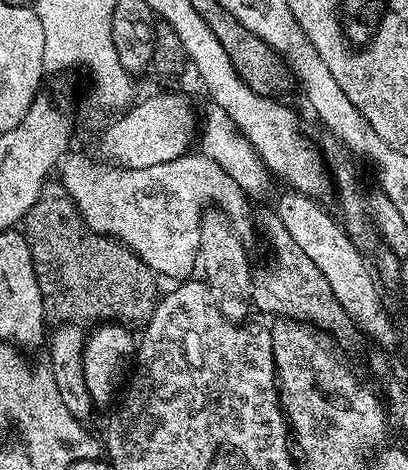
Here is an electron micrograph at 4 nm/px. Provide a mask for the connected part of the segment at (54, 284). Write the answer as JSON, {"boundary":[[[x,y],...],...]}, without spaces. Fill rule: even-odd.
{"boundary":[[[59,180],[45,181],[42,191],[38,191],[38,199],[34,199],[34,207],[30,207],[24,217],[22,232],[30,247],[38,291],[42,291],[44,316],[53,326],[92,327],[97,323],[129,323],[128,321],[147,323],[152,318],[158,300],[157,274],[149,271],[148,264],[144,261],[133,259],[122,242],[92,230],[82,219],[78,207]]]}

